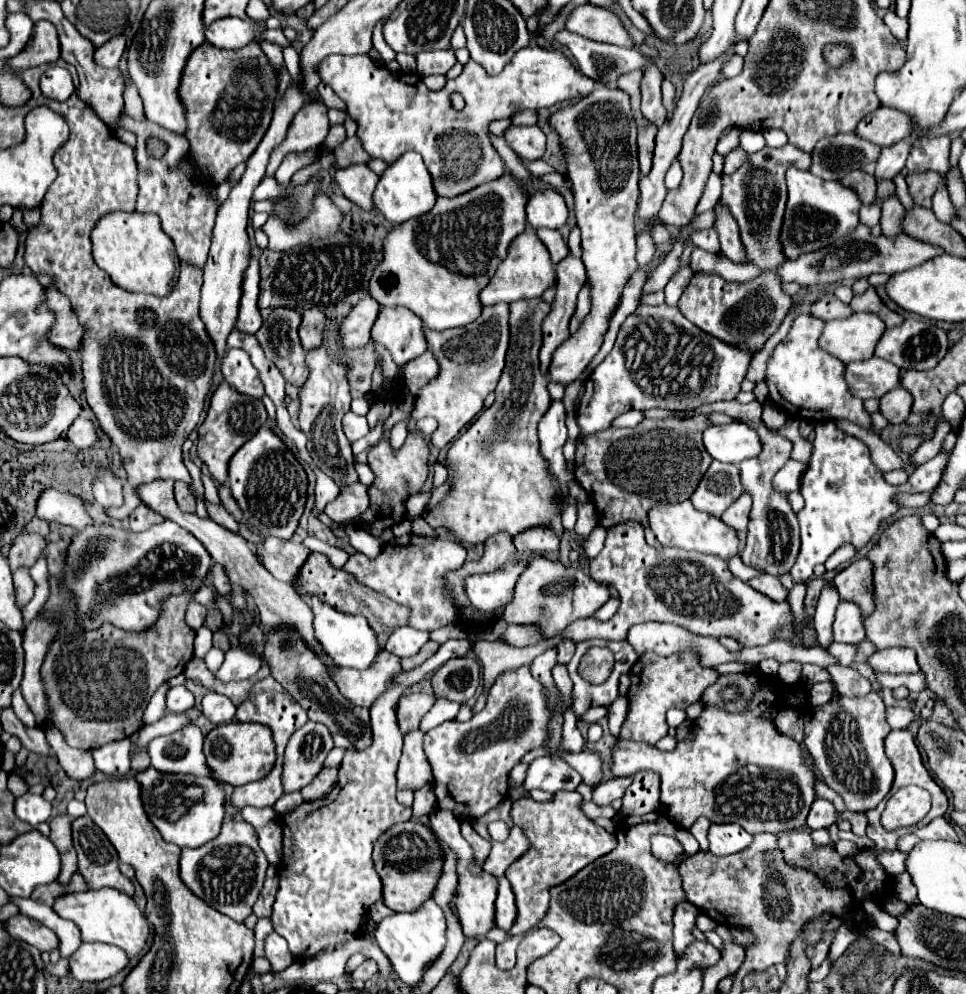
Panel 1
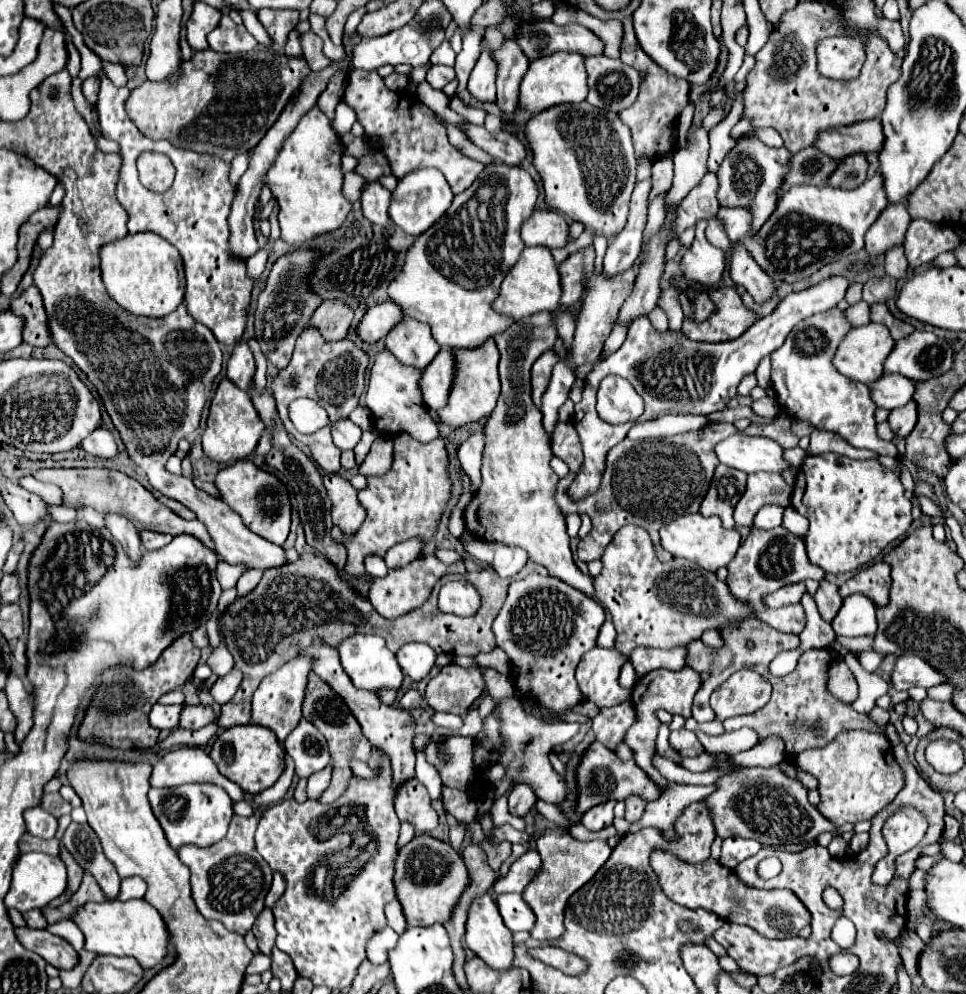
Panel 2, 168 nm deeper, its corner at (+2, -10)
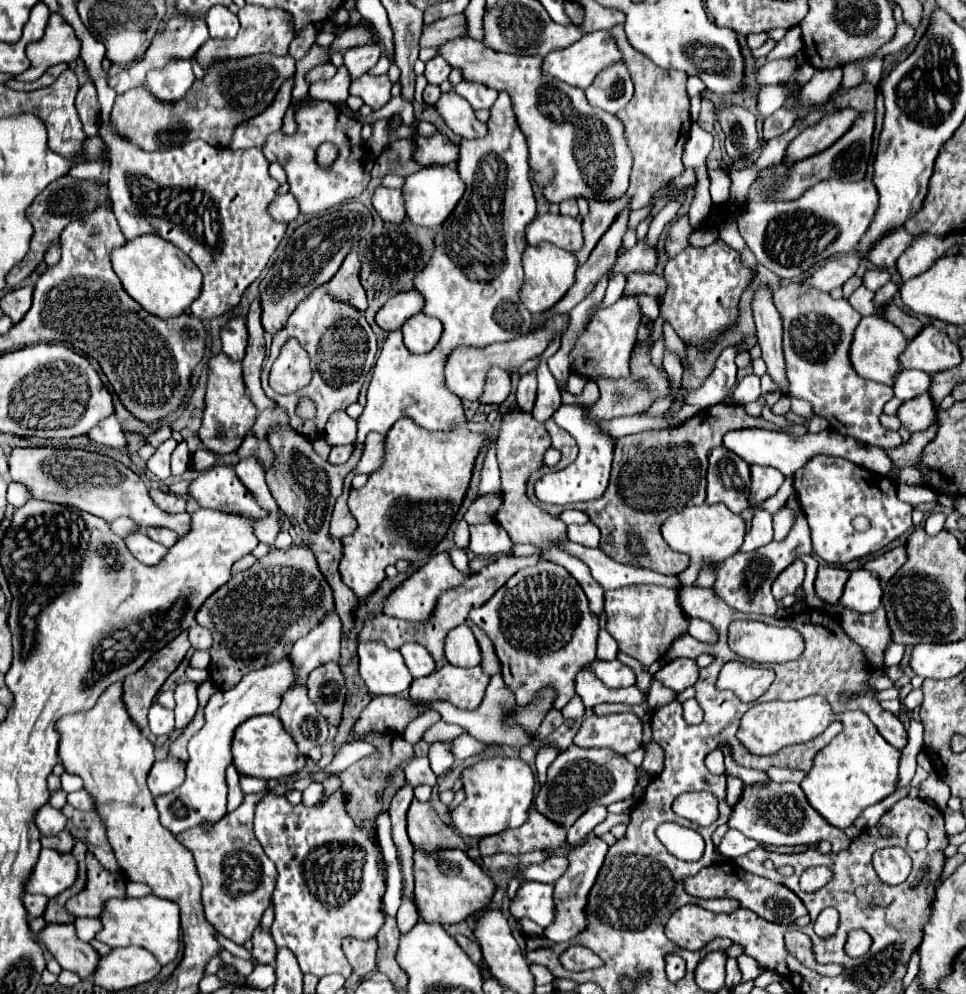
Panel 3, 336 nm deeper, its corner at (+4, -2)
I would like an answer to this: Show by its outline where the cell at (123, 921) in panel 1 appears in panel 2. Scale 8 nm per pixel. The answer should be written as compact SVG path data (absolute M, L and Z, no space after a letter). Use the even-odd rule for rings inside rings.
M112 900L102 904L86 904L76 912L74 922L84 932L86 950L90 952L112 954L112 956L132 956L140 962L144 970L154 968L168 954L170 932L166 928L166 922L158 914L158 910L150 906L146 900L128 900L128 902Z

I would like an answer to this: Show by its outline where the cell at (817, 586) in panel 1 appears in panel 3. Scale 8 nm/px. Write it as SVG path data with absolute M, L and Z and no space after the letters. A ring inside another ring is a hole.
M820 566L818 576L816 576L816 592L826 604L836 604L842 596L844 584L848 580L850 572L834 566Z

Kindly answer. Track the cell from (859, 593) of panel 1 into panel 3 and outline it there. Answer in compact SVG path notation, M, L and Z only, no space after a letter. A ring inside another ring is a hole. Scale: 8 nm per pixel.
M900 544L900 546L896 546L896 548L886 550L884 554L876 556L876 558L868 560L868 562L864 564L864 568L870 570L872 574L876 574L882 582L886 582L886 580L890 580L890 578L896 574L896 570L898 570L904 562L906 562L906 550L904 550L904 546Z

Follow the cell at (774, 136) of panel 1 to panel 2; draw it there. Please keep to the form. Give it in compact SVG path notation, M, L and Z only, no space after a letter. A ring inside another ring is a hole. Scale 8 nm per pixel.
M758 128L758 130L754 130L754 136L760 138L768 146L774 146L774 148L782 146L782 138L774 128Z

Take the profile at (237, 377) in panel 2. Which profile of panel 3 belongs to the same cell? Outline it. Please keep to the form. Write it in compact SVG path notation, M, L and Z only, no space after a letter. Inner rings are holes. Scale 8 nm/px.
M232 318L224 328L222 328L222 350L230 360L244 360L246 352L246 342L248 342L248 332L246 332L246 320L244 318Z

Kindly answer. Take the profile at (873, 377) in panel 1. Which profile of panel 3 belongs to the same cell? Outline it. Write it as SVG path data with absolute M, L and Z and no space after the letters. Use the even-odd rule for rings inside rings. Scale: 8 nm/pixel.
M900 370L900 376L892 382L894 396L900 400L910 400L924 394L930 386L930 376L920 370Z

